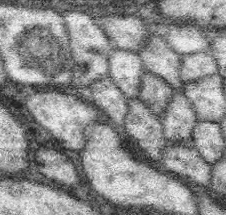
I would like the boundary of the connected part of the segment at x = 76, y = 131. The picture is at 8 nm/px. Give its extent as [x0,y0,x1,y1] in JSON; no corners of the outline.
[27,89,104,151]

